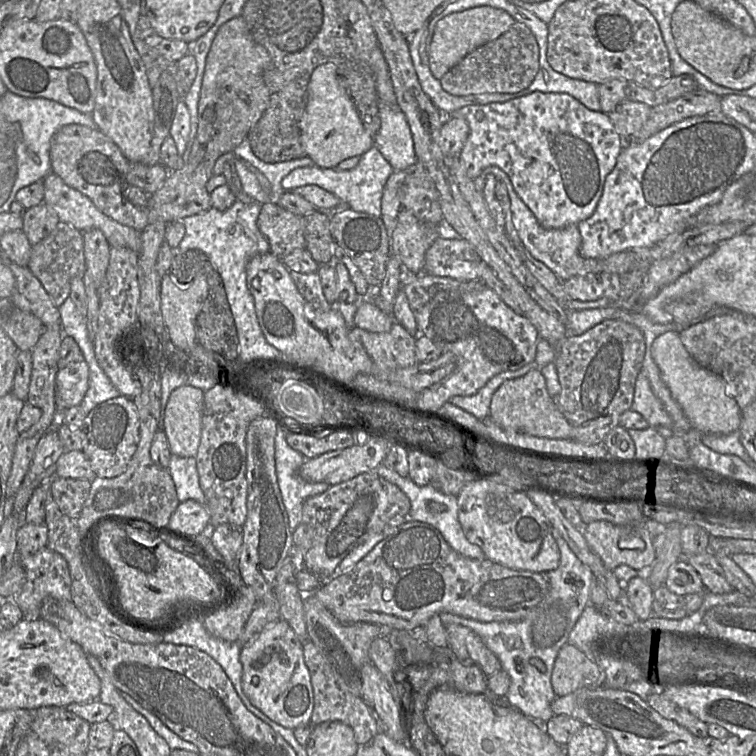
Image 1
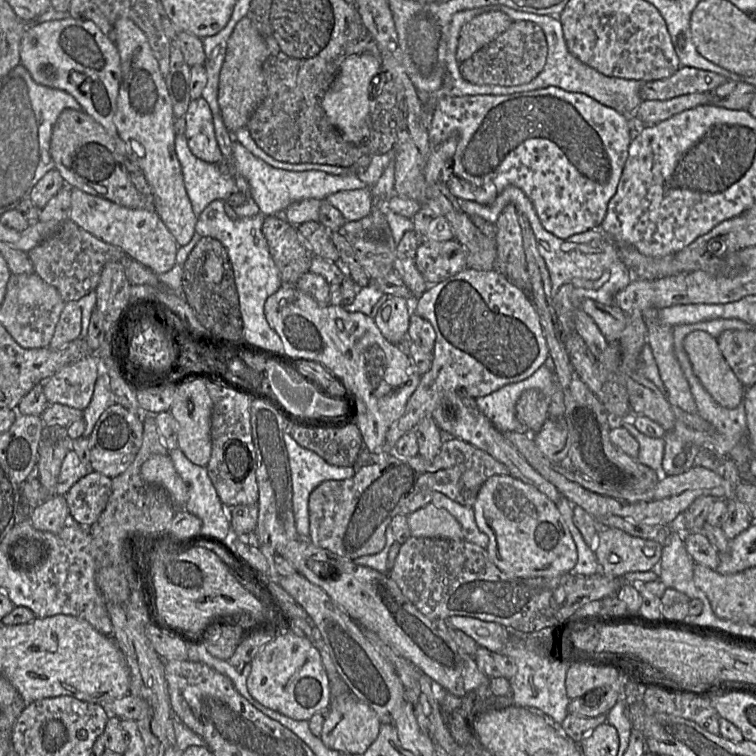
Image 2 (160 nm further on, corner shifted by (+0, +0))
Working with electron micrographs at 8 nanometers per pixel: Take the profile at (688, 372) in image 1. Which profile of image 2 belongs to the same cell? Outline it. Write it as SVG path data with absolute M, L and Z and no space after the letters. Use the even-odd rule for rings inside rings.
M693 331L684 338L683 347L693 372L712 398L725 408L737 407L744 386L723 357L716 338L704 331Z

